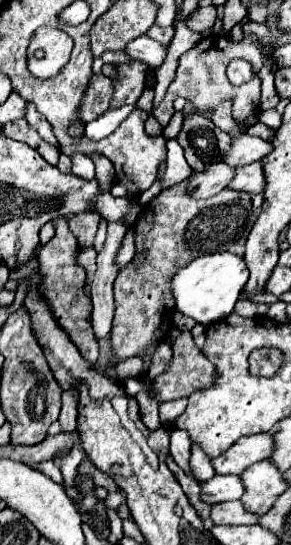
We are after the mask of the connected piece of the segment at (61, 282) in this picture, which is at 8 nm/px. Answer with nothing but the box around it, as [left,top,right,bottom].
[39,217,99,363]

